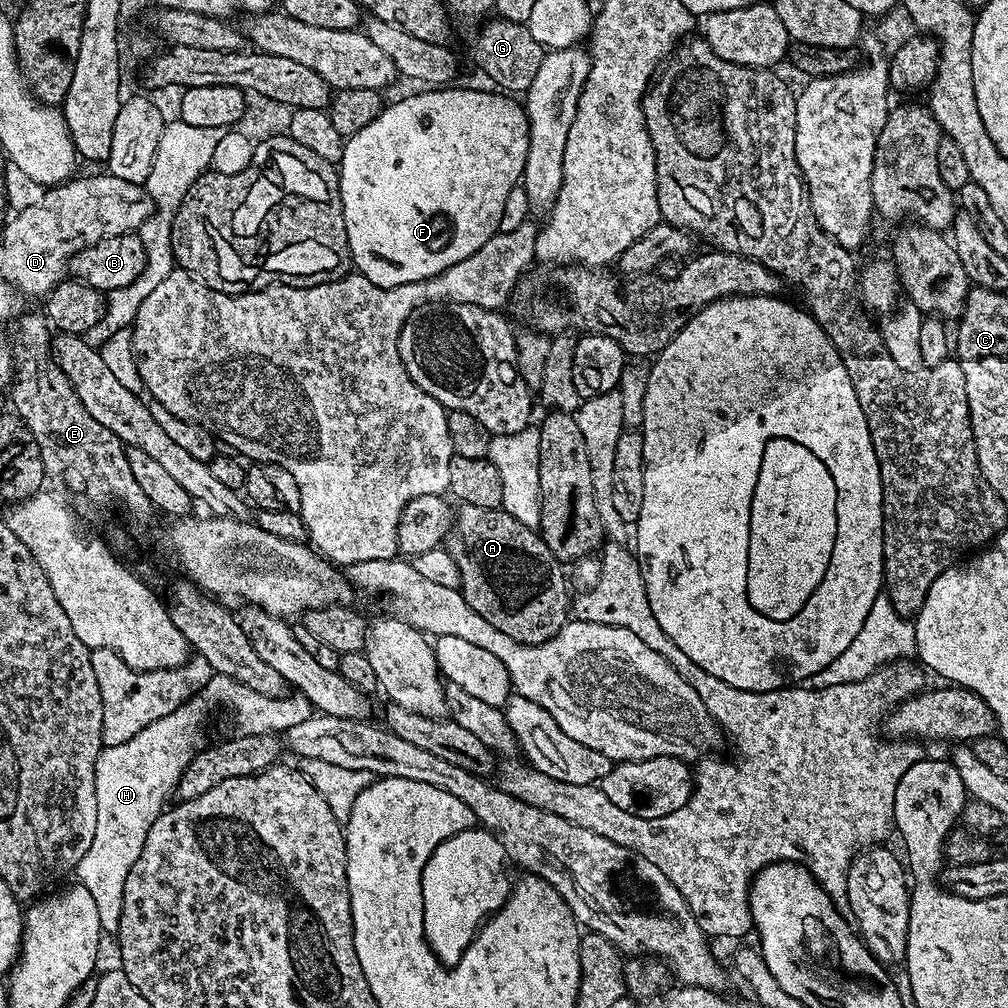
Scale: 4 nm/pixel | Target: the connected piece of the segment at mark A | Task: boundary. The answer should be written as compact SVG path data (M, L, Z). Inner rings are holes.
M460 504L454 512L446 547L460 571L459 589L468 605L478 614L482 614L482 618L486 618L490 626L514 638L514 642L541 644L554 638L554 634L558 634L558 630L562 630L562 626L568 623L570 580L566 575L565 565L544 545L537 529L522 526L518 518L503 510Z

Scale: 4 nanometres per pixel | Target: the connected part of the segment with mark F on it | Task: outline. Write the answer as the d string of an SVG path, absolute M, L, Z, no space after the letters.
M432 86L427 90L416 90L420 92L398 101L397 104L389 103L368 126L364 126L362 130L358 130L356 134L344 141L344 153L340 159L338 171L342 210L346 222L346 238L350 246L352 263L359 275L383 288L425 280L454 266L454 262L462 262L462 258L470 258L470 254L474 254L478 246L482 246L491 236L496 235L502 218L502 206L506 206L506 198L510 190L514 190L521 183L528 153L528 115L524 112L523 103L511 95L501 94L496 90L479 92L476 88L456 87Z

